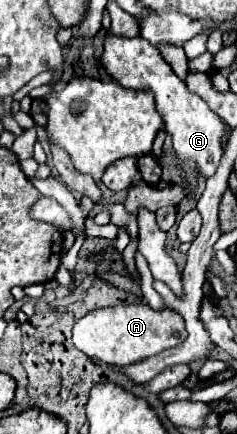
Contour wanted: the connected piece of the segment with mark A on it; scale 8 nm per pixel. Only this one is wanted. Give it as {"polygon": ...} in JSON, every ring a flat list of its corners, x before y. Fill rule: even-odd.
{"polygon":[[119,304,113,308,101,308,87,312,73,326,73,344,91,358,97,358,115,366,129,366,155,356,167,348,181,344,187,338,185,320,179,312,171,308,153,310,151,306,139,304]]}

